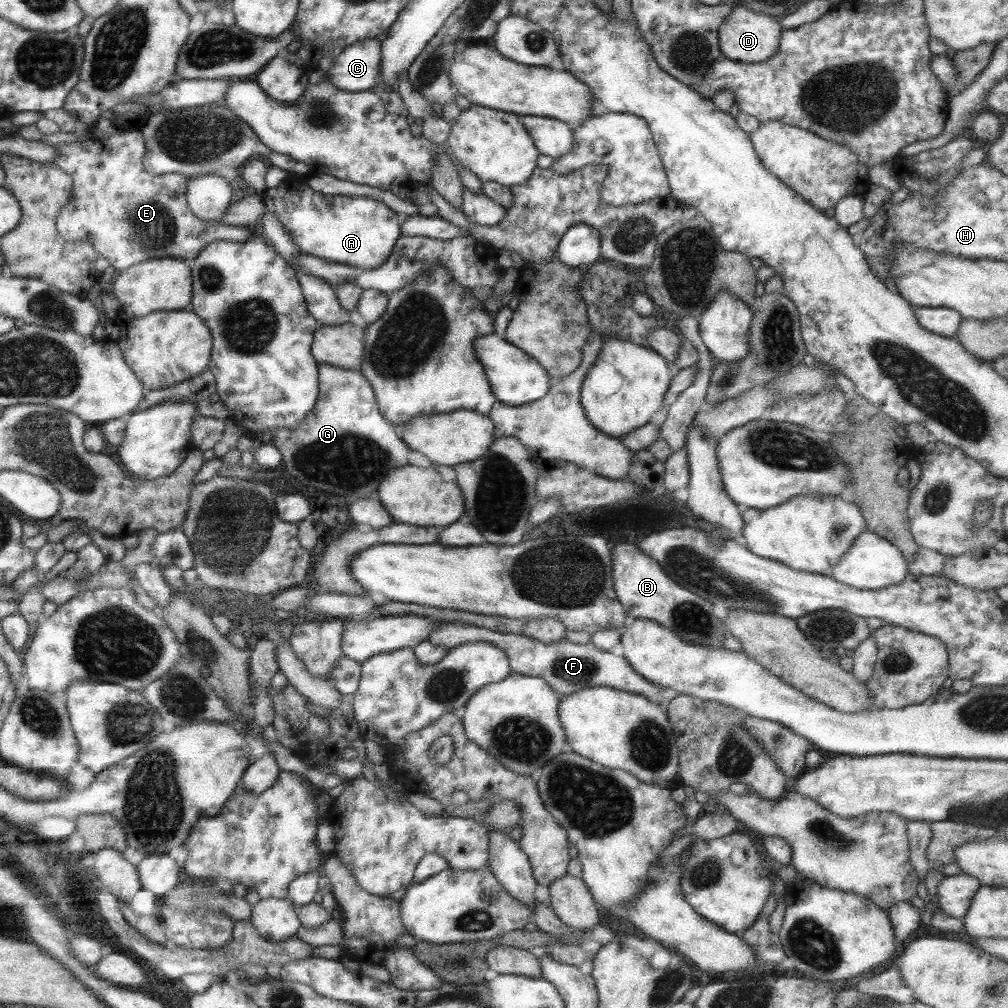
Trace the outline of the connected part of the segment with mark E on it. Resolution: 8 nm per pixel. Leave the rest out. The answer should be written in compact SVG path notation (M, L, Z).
M123 131L115 134L91 134L89 139L55 145L56 156L46 161L46 166L56 166L72 179L72 196L60 210L56 221L57 235L62 244L89 243L99 256L104 256L112 268L124 271L155 258L178 258L191 262L204 247L212 242L248 242L256 235L242 226L230 226L218 221L200 221L187 206L187 182L182 174L170 173L156 176L143 167L146 154L145 138L141 131Z

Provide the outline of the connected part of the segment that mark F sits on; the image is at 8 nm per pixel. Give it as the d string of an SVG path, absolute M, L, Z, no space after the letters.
M458 621L437 624L437 628L428 640L434 646L445 646L448 650L467 642L484 641L492 643L507 654L512 673L543 678L560 699L574 694L578 690L586 690L588 687L596 686L612 687L614 690L641 695L646 699L658 696L663 689L640 676L627 664L627 660L623 656L614 655L611 651L602 652L591 642L588 644L572 644L564 638L554 644L544 644L520 634L504 634L482 630L478 626L470 626Z

